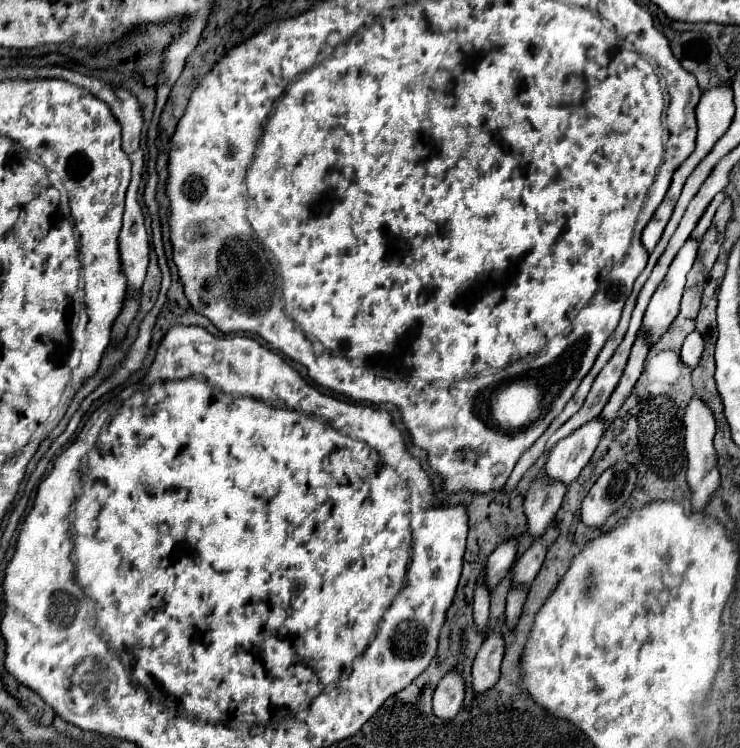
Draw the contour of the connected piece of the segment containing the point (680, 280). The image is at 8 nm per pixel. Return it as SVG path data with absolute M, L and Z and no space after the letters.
M688 238L684 248L680 248L676 258L672 260L666 278L660 282L660 286L656 288L656 292L654 292L650 304L648 304L648 310L644 314L644 322L642 322L640 332L648 332L650 342L660 338L678 314L686 274L694 264L698 244L700 244L698 240Z

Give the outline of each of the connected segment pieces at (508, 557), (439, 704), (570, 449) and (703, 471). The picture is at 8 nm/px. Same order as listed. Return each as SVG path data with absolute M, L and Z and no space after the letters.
M504 540L504 544L498 544L492 556L488 556L488 564L486 564L486 586L488 588L496 586L502 580L502 576L510 570L516 558L516 546L518 546L518 540Z
M460 668L448 672L436 686L434 690L434 714L440 718L454 718L460 708L462 708L462 700L464 700L464 678Z
M600 416L592 420L592 424L584 424L584 428L572 432L572 436L566 436L552 448L548 462L546 462L546 474L550 480L560 480L564 484L570 484L578 478L580 470L588 464L592 458L600 438L604 432L604 424L600 424Z
M694 396L684 412L684 426L686 426L686 440L684 440L684 448L688 452L688 484L692 488L692 506L694 510L702 510L702 506L712 498L712 494L720 488L720 474L716 468L716 452L712 446L714 440L714 432L716 432L716 424L714 424L714 416L712 410L698 398Z

